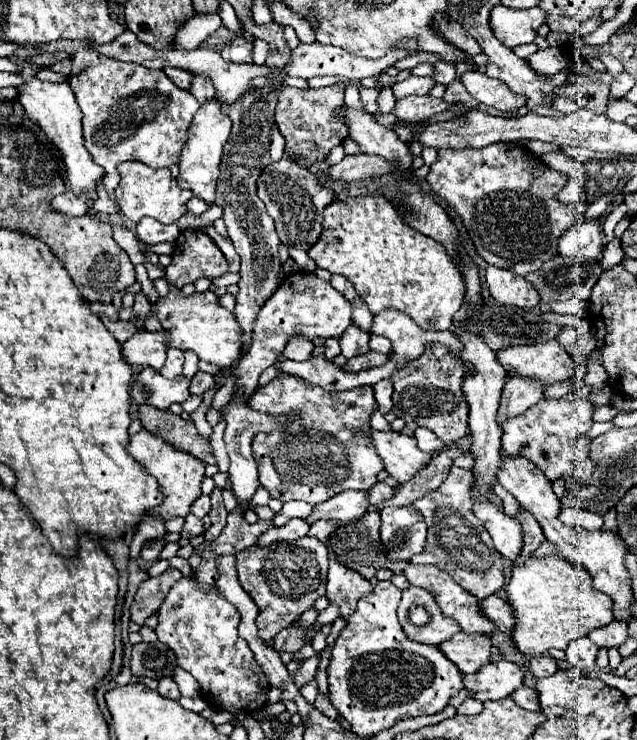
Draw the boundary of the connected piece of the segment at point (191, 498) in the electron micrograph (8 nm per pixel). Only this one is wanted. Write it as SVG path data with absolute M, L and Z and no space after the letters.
M145 429L131 437L127 451L129 451L129 455L133 455L133 459L137 459L157 479L159 491L165 495L163 503L157 509L153 507L149 511L149 515L163 519L163 521L167 521L171 517L185 517L189 513L191 505L195 503L195 499L201 495L201 481L203 481L205 465L199 459L195 459L193 455L173 449L167 441L163 441L161 437L153 435Z

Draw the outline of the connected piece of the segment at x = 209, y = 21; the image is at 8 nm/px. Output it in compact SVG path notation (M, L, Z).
M217 13L195 15L181 27L181 31L177 31L177 39L173 41L173 45L175 49L195 49L219 27L221 27L221 19Z

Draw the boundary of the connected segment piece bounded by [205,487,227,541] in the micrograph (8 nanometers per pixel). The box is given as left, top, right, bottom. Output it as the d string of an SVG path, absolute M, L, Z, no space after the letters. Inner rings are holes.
M215 487L213 493L211 493L211 505L213 505L213 509L211 509L209 517L211 517L211 523L213 523L213 525L205 531L205 541L217 539L217 535L221 535L221 531L223 531L223 527L225 527L227 511L225 511L225 507L223 507L223 499L221 499L221 489L219 489L219 487Z

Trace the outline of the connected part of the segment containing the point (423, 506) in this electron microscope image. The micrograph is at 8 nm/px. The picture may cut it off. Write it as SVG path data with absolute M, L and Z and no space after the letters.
M452 466L439 489L425 493L417 499L417 503L413 503L425 517L429 535L425 551L411 557L411 563L435 565L437 569L449 573L469 595L485 599L501 591L505 585L503 557L493 547L491 535L485 531L483 523L473 515L473 481L472 471Z

